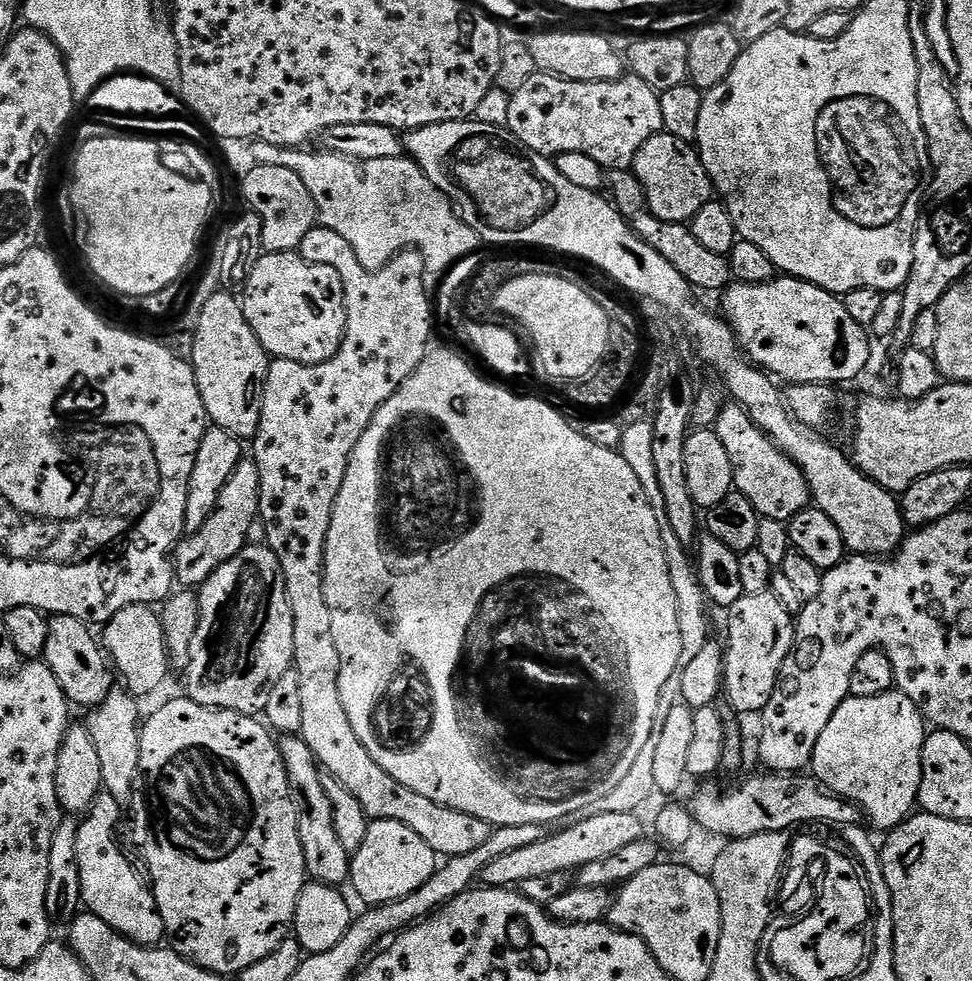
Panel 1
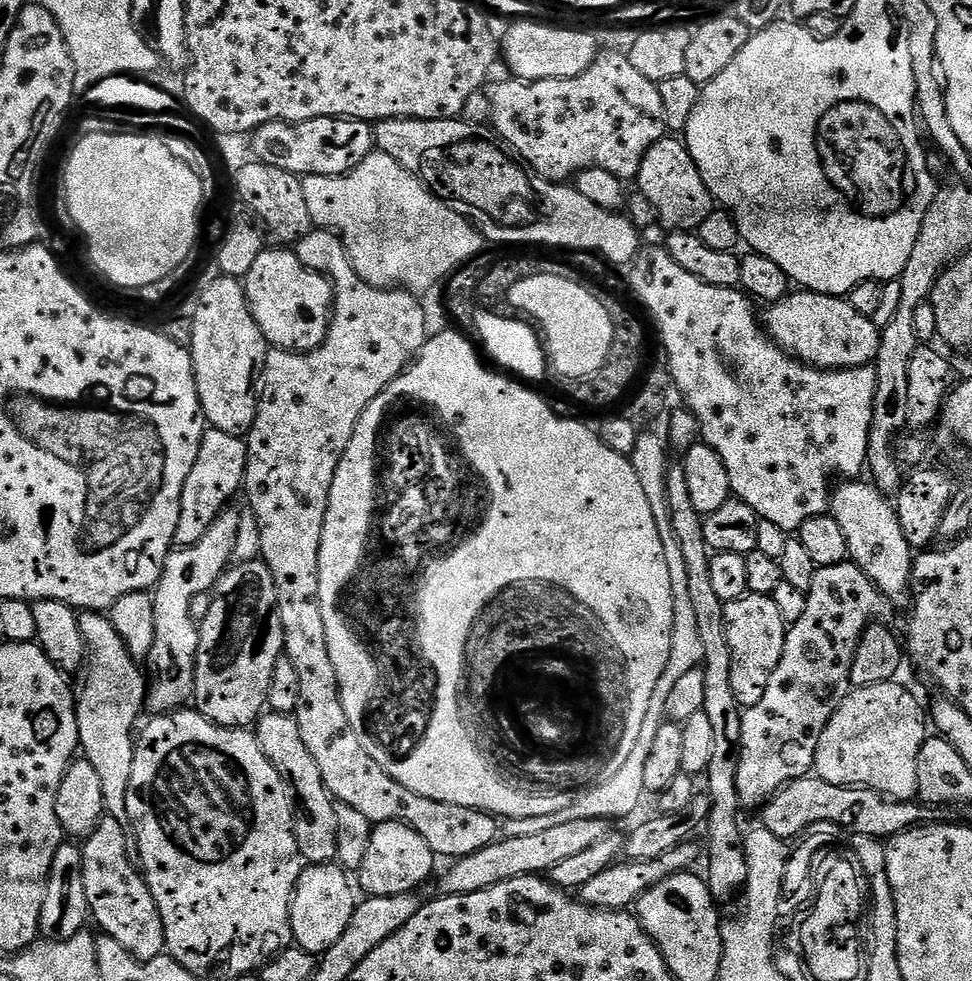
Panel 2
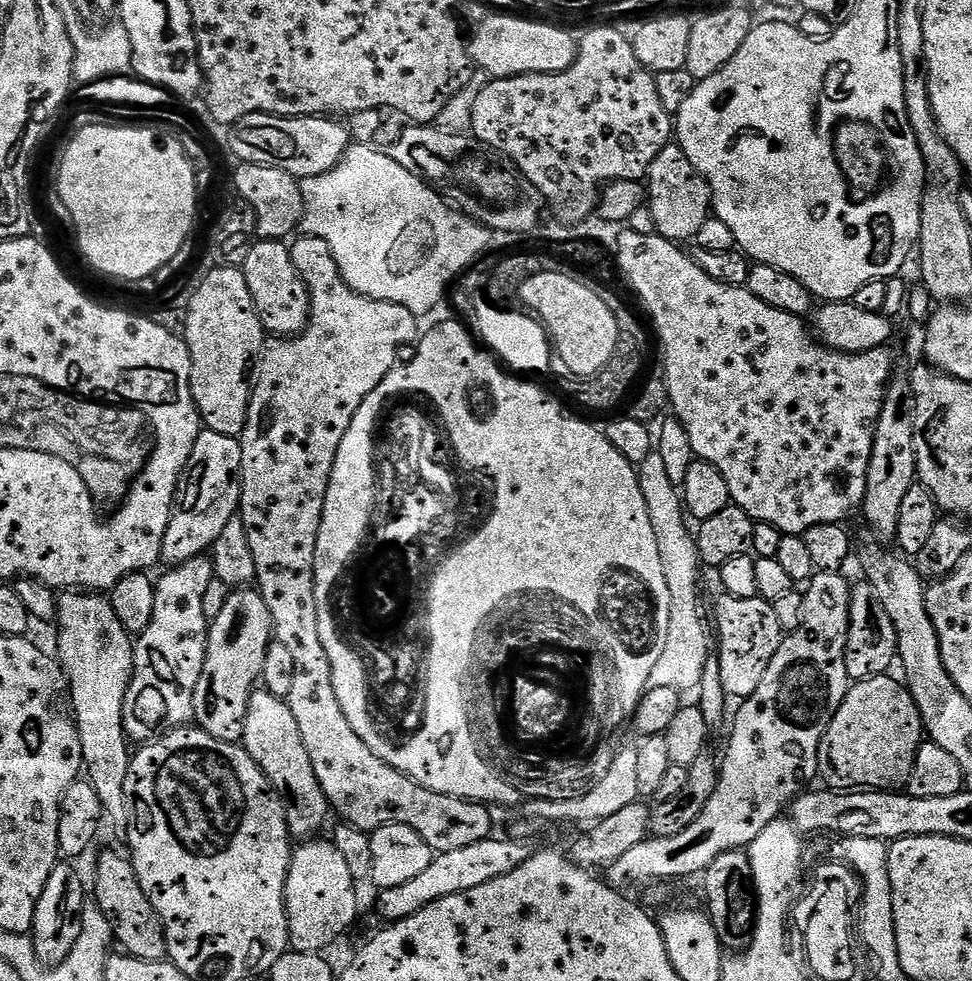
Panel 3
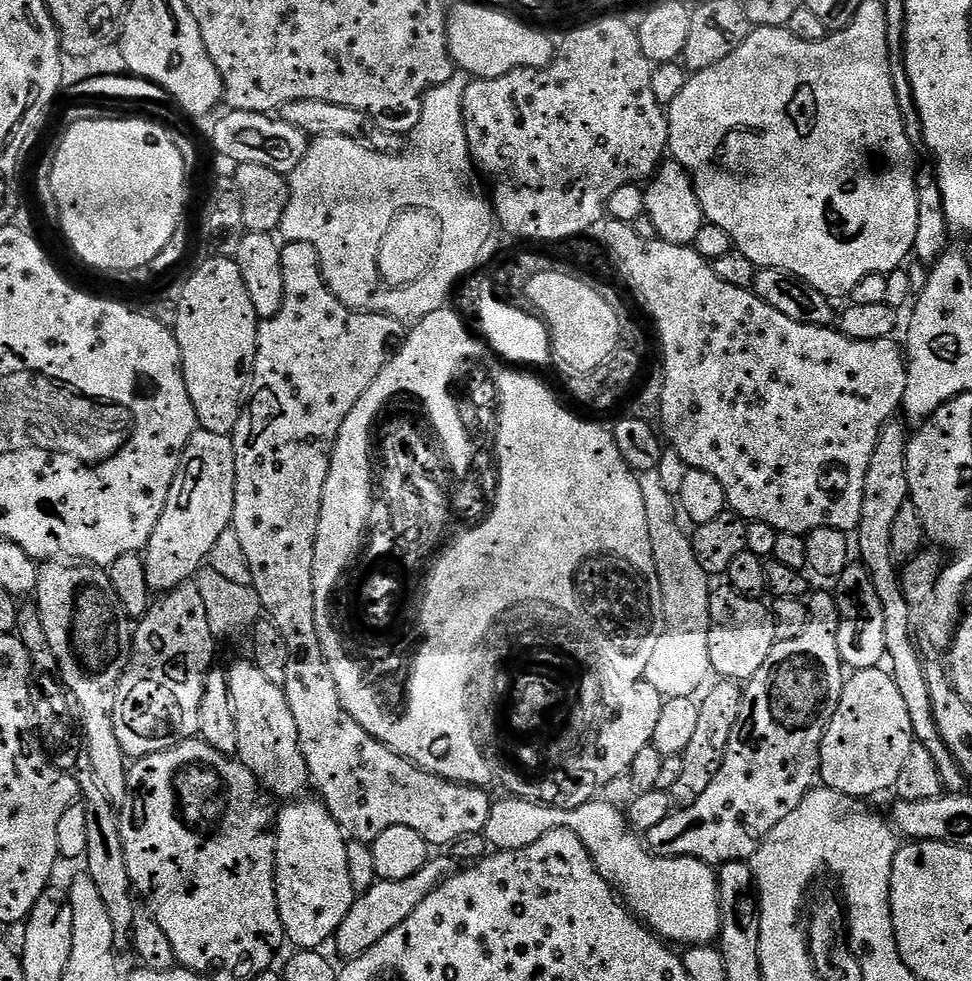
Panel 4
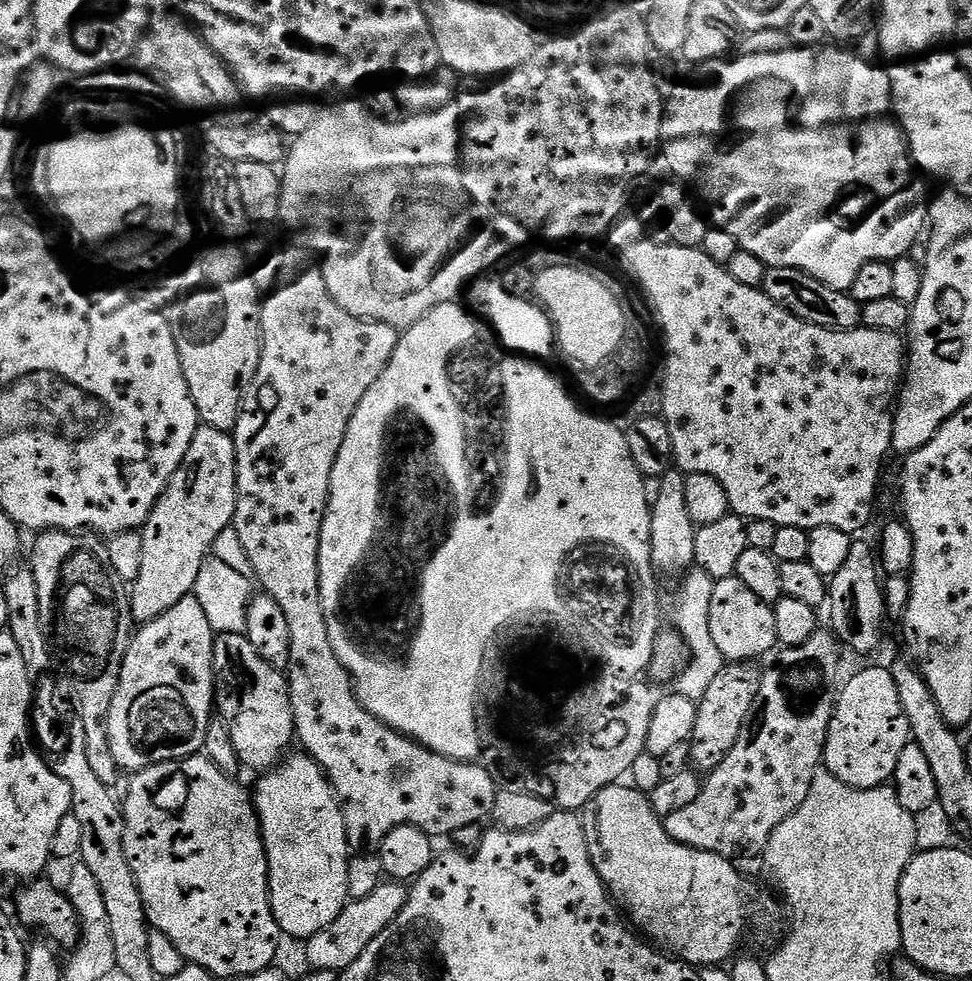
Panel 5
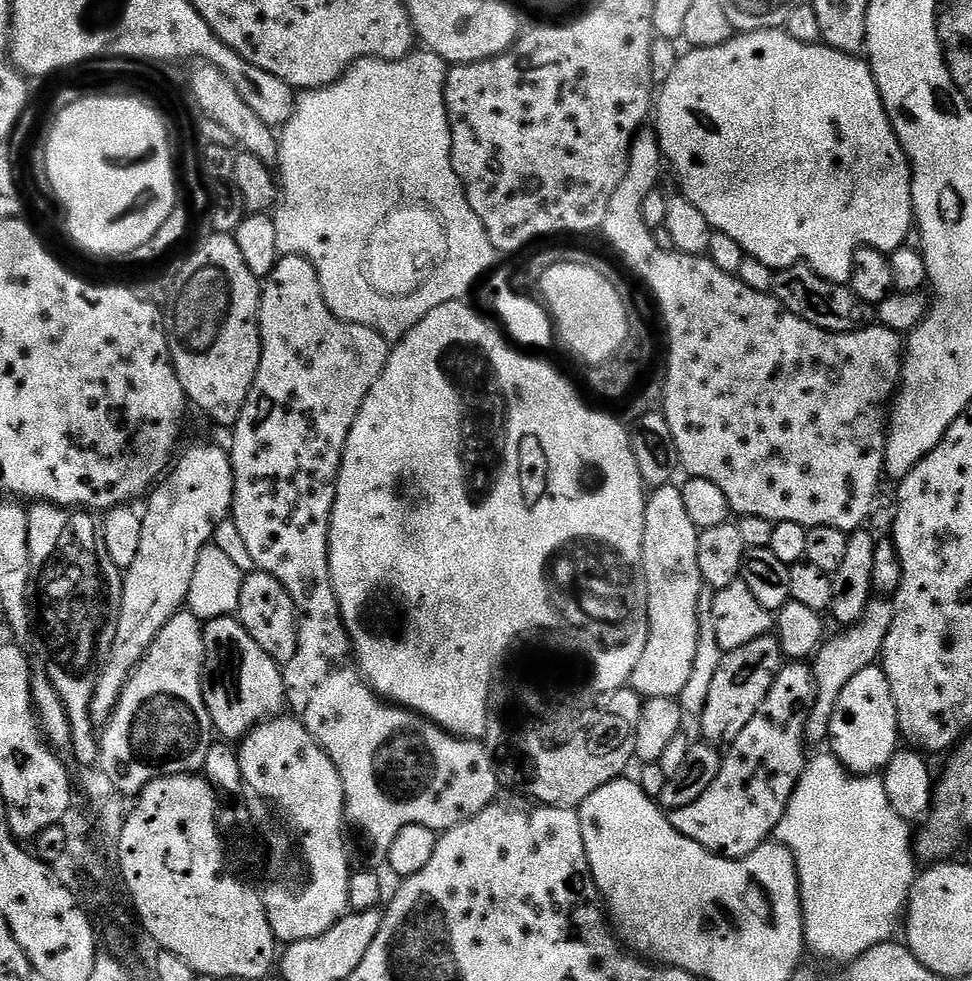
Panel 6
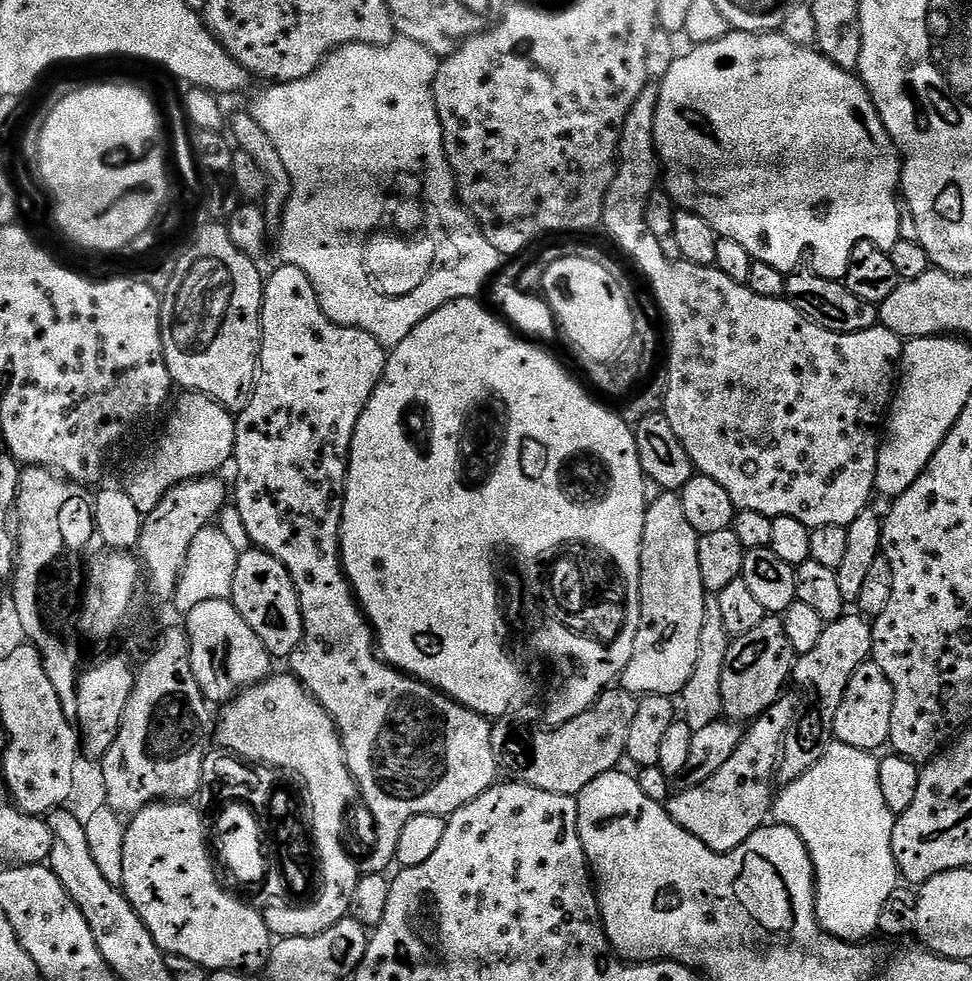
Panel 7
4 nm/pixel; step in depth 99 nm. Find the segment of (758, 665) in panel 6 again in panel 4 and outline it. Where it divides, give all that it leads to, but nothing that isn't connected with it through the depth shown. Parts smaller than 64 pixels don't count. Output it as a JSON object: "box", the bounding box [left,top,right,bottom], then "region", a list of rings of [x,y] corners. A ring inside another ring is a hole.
{"box":[671,679,744,806],"region":[[[721,679],[716,683],[720,684],[713,683],[703,693],[704,700],[699,701],[698,727],[690,741],[690,746],[686,746],[682,756],[682,775],[679,776],[678,782],[674,782],[671,790],[675,803],[680,806],[693,804],[698,798],[702,798],[710,782],[714,782],[714,774],[722,770],[726,746],[730,746],[730,734],[734,734],[734,726],[742,710],[744,688],[734,680]]]}

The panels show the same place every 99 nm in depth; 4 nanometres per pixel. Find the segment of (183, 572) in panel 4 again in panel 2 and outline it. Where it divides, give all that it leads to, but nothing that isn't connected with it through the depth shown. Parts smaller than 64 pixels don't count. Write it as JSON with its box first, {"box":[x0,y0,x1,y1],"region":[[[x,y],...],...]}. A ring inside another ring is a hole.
{"box":[175,427,248,548],"region":[[[209,427],[202,438],[194,470],[184,483],[182,490],[182,510],[178,514],[178,530],[175,543],[181,548],[194,546],[210,530],[218,514],[222,514],[241,491],[244,482],[244,471],[248,465],[248,446],[239,436],[222,434],[222,430]]]}

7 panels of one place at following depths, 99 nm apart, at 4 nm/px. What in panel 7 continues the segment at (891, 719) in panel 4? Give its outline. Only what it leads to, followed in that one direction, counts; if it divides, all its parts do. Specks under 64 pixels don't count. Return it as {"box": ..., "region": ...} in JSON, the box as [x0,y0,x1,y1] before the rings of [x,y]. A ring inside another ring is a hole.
{"box":[834,662,894,753],"region":[[[865,662],[850,674],[850,682],[842,694],[842,706],[838,706],[838,714],[834,718],[834,736],[846,746],[854,746],[858,750],[875,753],[876,748],[888,744],[890,734],[890,718],[894,714],[894,690],[890,686],[890,678],[882,674],[882,666],[875,662]]]}

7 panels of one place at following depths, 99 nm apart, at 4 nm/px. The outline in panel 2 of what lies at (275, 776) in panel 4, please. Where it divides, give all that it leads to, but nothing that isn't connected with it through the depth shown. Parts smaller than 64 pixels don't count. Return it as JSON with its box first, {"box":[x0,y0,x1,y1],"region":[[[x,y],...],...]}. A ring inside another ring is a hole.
{"box":[254,711,338,864],"region":[[[269,711],[261,715],[255,725],[254,735],[262,754],[270,758],[270,766],[278,770],[294,793],[294,838],[301,857],[308,864],[333,863],[338,850],[337,801],[332,799],[326,782],[322,782],[318,762],[314,762],[310,750],[306,750],[306,742],[302,742],[302,730],[298,730],[298,722],[291,715]]]}

